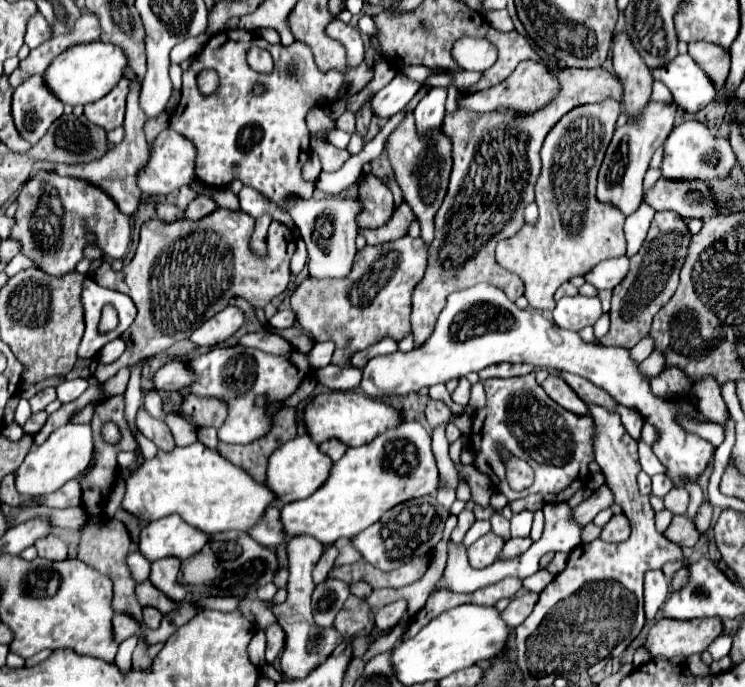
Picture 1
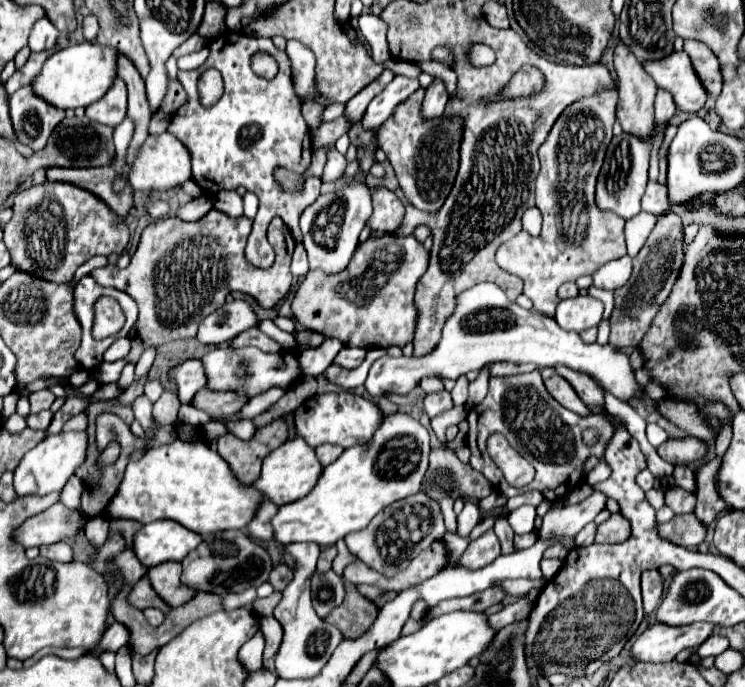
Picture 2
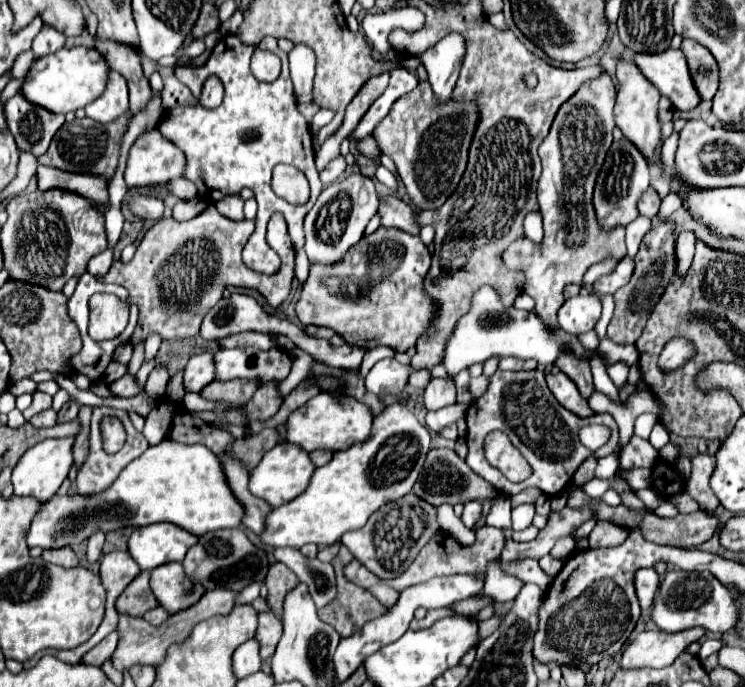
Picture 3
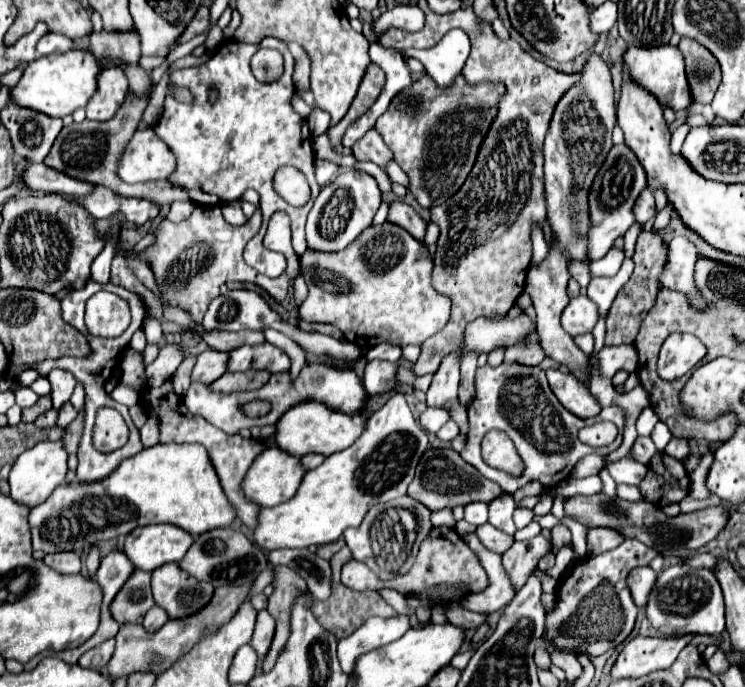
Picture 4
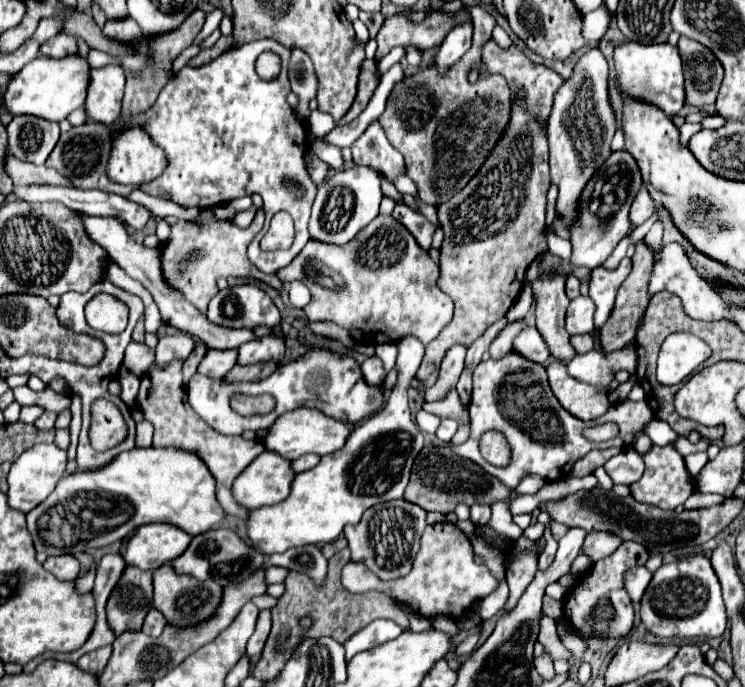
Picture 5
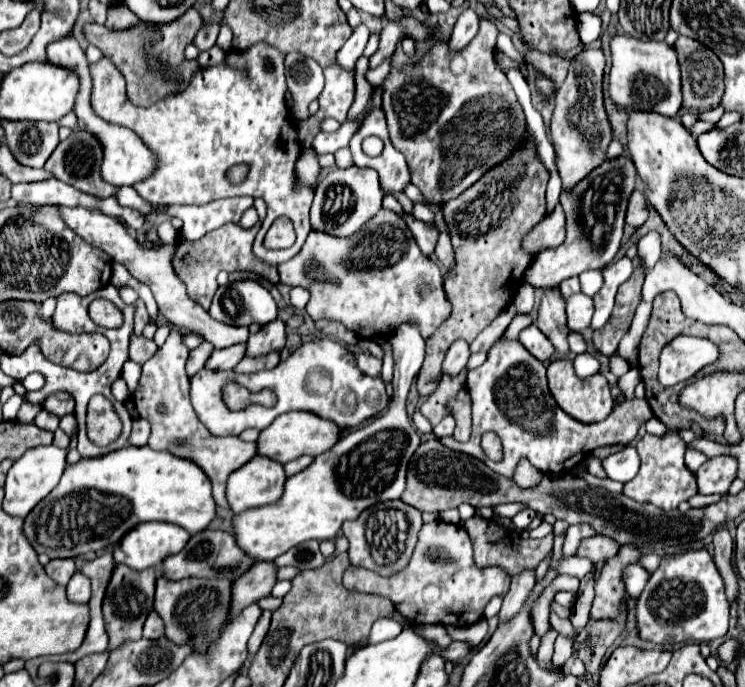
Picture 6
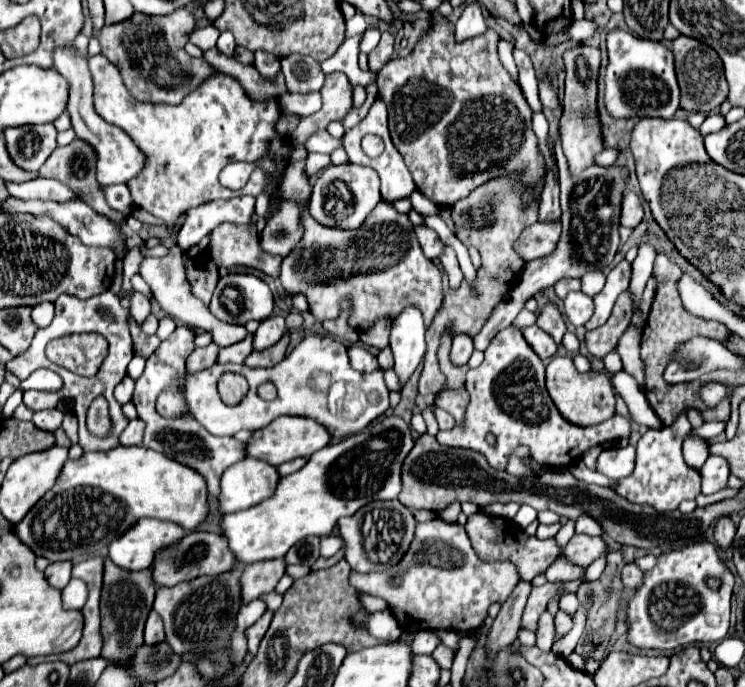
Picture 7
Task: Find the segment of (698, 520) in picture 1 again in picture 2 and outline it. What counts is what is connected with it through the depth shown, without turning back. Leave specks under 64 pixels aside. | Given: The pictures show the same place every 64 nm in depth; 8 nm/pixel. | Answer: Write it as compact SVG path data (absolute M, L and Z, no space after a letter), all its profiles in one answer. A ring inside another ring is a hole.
M712 458L702 462L696 468L696 510L694 514L700 516L706 524L712 524L716 514L726 508L726 504L720 500L716 488L714 488L714 476L720 468L720 458Z

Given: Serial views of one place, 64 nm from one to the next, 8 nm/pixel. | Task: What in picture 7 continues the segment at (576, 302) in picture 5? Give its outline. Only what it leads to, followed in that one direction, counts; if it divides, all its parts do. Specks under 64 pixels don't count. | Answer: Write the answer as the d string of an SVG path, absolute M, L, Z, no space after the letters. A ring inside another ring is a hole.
M568 292L564 298L564 316L572 326L584 326L594 312L592 298L584 292Z

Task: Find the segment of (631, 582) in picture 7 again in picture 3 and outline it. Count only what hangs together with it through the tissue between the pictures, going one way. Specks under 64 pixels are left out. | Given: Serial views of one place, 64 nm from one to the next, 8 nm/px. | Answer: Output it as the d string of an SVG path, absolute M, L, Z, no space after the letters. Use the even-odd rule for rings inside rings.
M640 568L634 574L634 588L642 610L648 610L652 606L652 596L656 594L656 588L660 586L660 576L654 568Z

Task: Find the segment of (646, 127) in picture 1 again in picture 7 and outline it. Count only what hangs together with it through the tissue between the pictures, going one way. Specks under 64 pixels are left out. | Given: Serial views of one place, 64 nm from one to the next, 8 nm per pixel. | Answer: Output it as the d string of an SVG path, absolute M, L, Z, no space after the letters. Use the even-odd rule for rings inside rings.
M556 152L558 170L560 170L560 204L562 204L562 236L556 246L556 250L544 258L528 262L516 284L502 296L502 300L494 306L492 314L484 322L482 330L474 336L474 348L484 350L488 348L492 336L496 332L504 330L512 320L518 316L518 312L524 308L526 300L534 294L538 294L542 288L554 286L560 278L582 278L586 272L592 270L606 270L614 254L618 250L618 220L620 220L620 200L622 192L626 188L626 170L624 168L600 168L590 166L578 176L570 176L568 162L564 152Z

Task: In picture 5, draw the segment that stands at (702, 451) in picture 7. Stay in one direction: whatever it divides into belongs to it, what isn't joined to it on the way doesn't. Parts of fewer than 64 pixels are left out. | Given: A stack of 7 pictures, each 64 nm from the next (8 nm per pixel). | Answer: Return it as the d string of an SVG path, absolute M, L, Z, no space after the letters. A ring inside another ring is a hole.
M706 452L688 454L688 456L686 456L686 468L688 468L688 472L690 472L692 476L696 476L706 462L708 462L708 454L706 454Z

